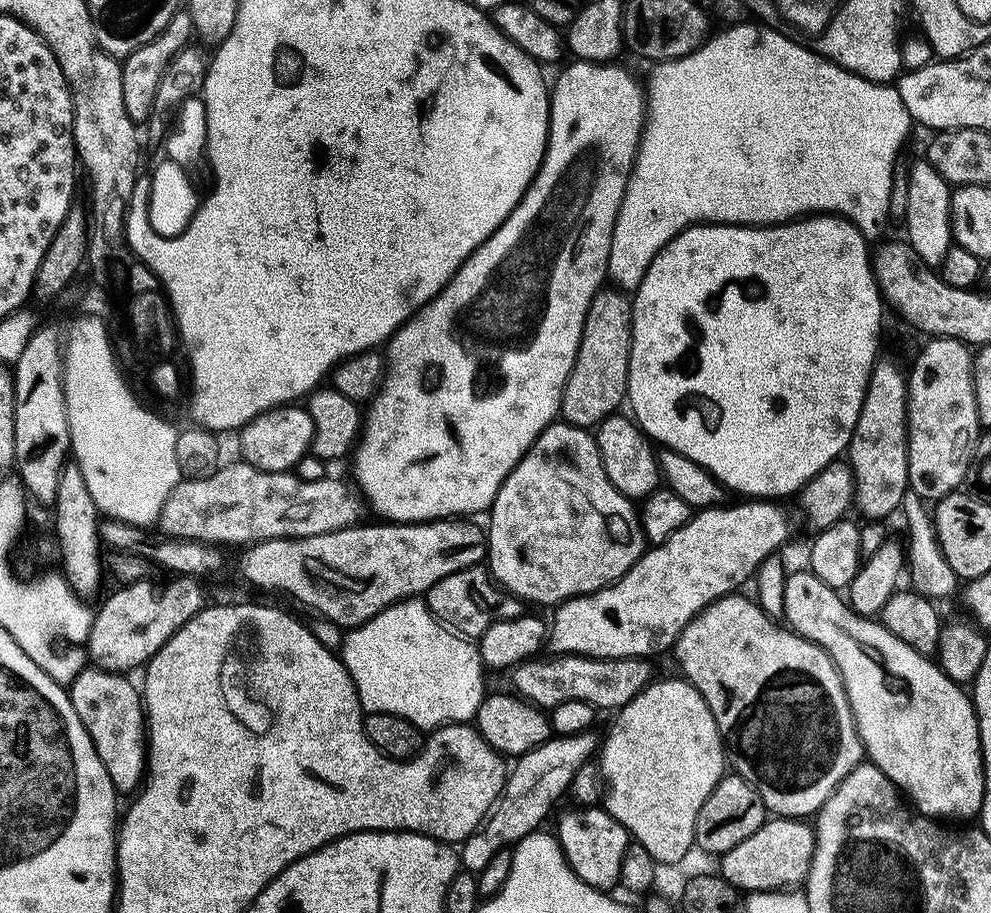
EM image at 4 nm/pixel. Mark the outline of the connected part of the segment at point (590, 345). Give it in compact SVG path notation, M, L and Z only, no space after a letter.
M628 294L594 298L578 358L564 391L564 401L560 407L563 419L574 427L592 430L604 423L609 416L617 415L620 407L625 407L628 399L628 379L632 361L632 306L633 297Z

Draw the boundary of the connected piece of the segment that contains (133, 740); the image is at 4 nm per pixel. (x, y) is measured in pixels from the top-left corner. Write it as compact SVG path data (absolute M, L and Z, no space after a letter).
M77 682L71 685L70 695L72 697L72 705L78 714L78 718L82 718L82 726L86 726L86 734L90 734L90 742L94 742L94 750L98 750L98 758L102 758L102 766L106 766L106 774L110 774L110 782L114 782L117 793L132 792L139 793L148 771L148 718L144 710L144 697L141 689L136 688L132 684L120 684L124 682L112 682L116 684L84 684L85 682Z

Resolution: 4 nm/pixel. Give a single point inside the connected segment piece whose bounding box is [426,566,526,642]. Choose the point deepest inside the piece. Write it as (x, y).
(469, 603)

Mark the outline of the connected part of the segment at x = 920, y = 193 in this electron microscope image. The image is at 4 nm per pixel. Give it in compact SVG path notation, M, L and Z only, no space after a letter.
M920 158L920 161L908 172L908 197L904 200L904 216L908 219L908 236L906 236L906 240L907 243L912 245L912 251L915 252L916 256L922 258L922 262L926 262L928 267L933 270L939 269L943 265L954 246L952 239L953 191L952 185L945 182L942 174L938 174L938 170L934 170L934 166L930 166L927 159Z

